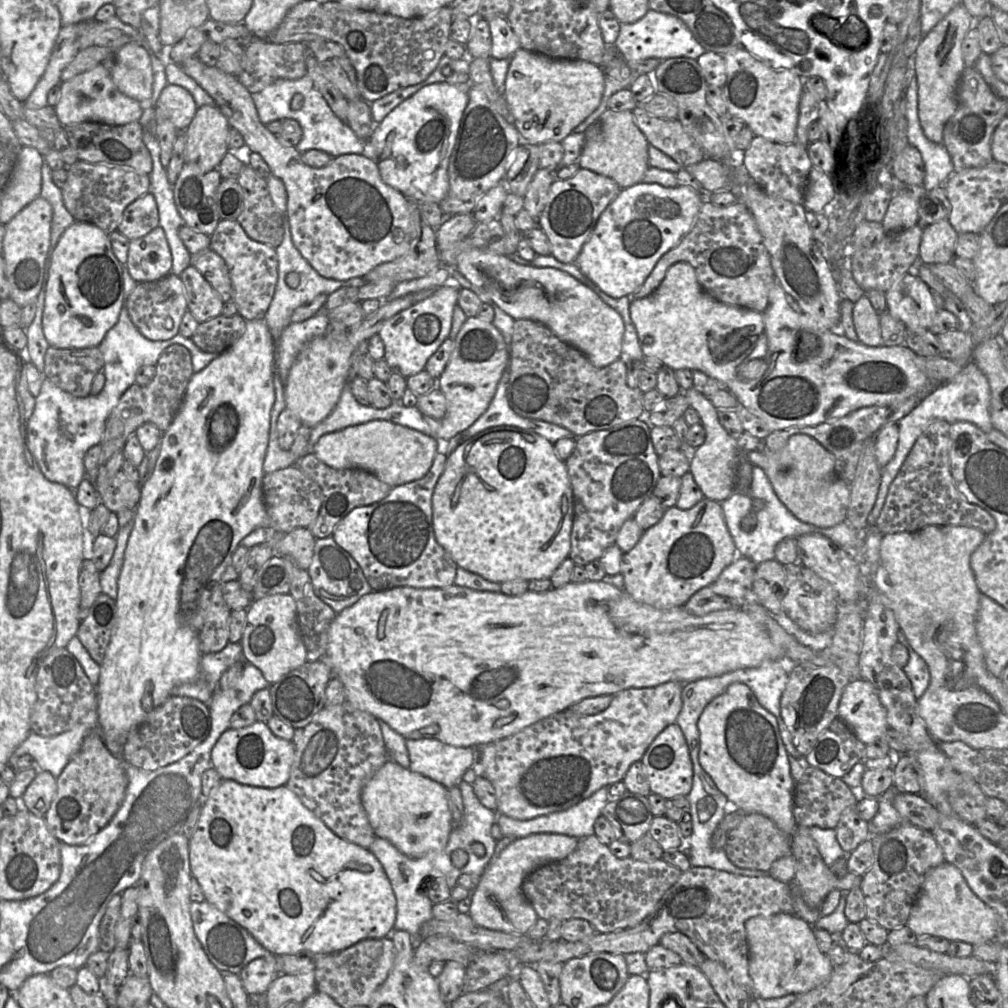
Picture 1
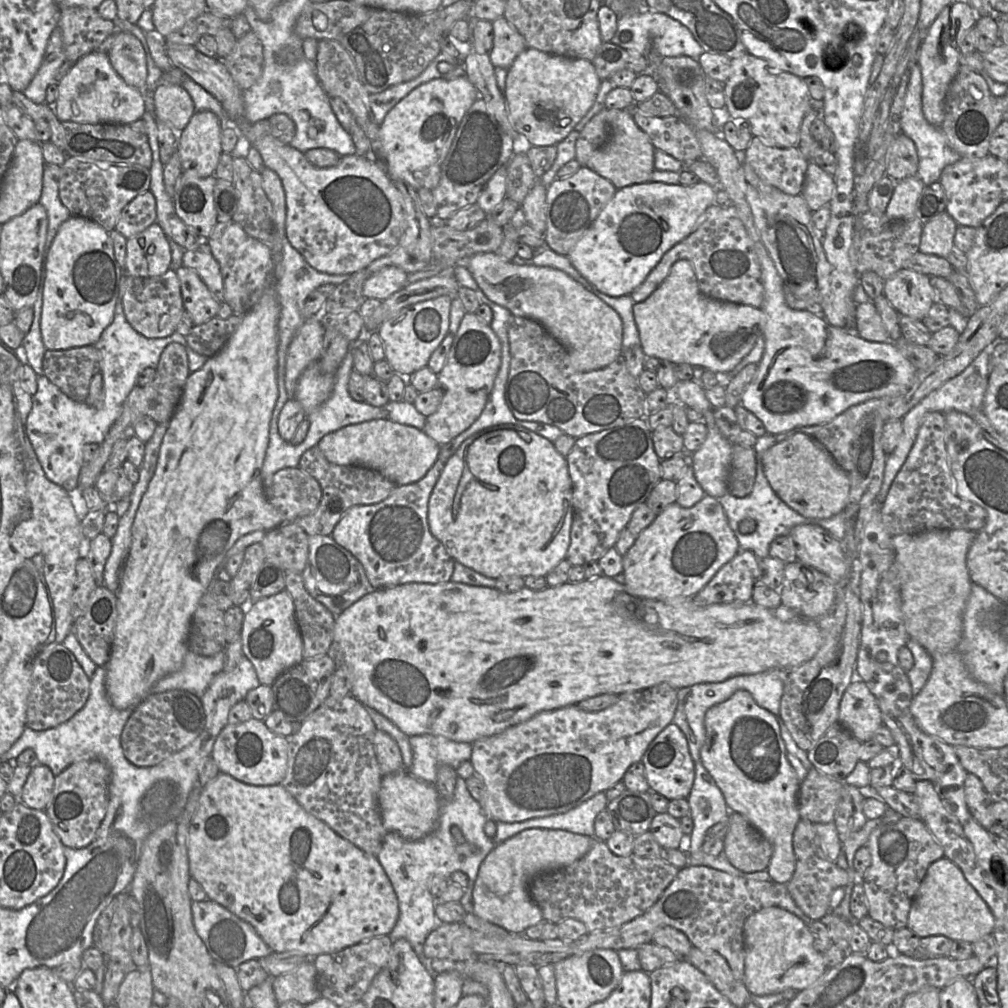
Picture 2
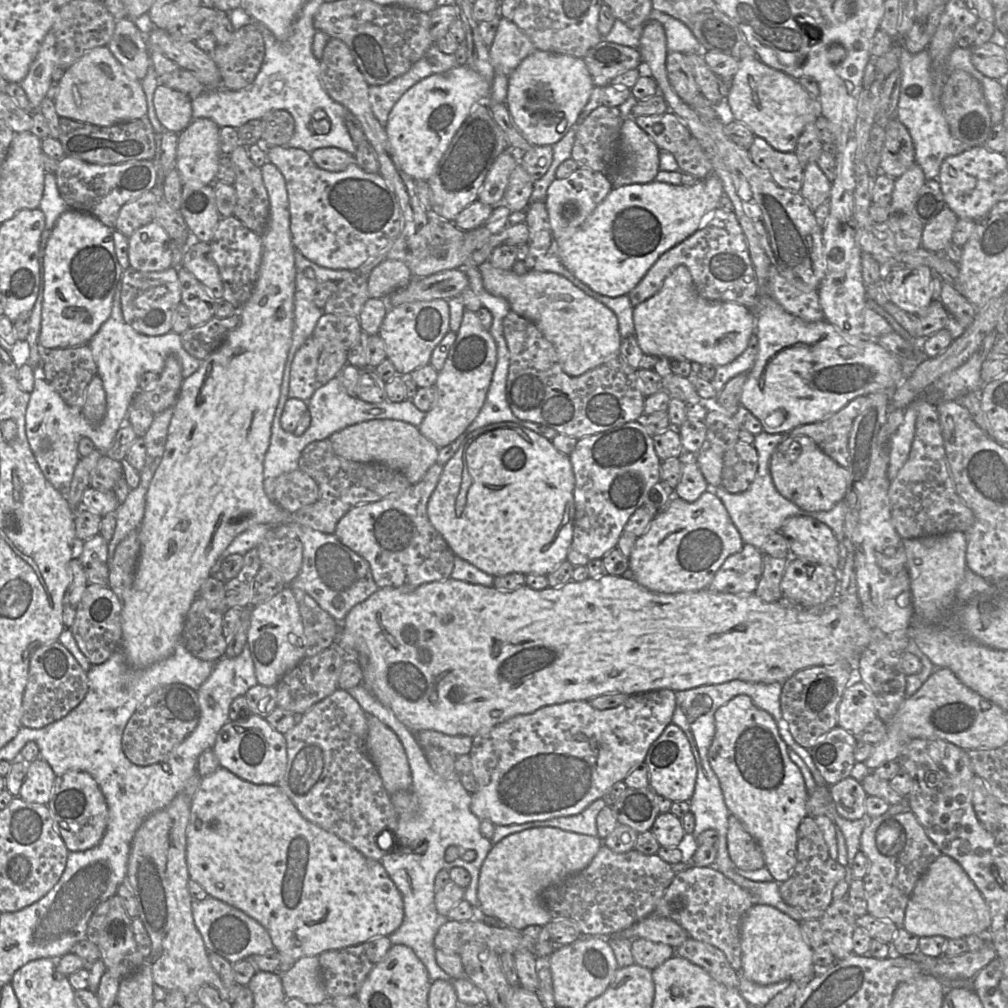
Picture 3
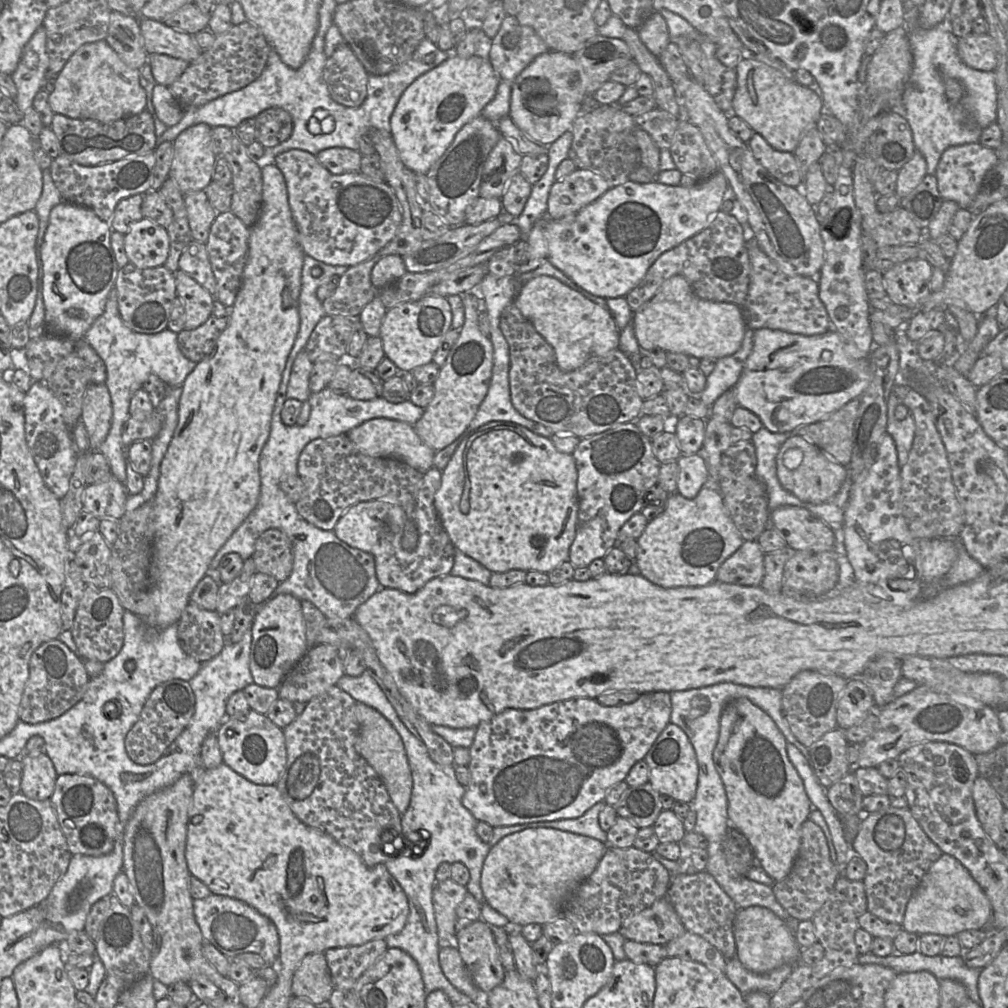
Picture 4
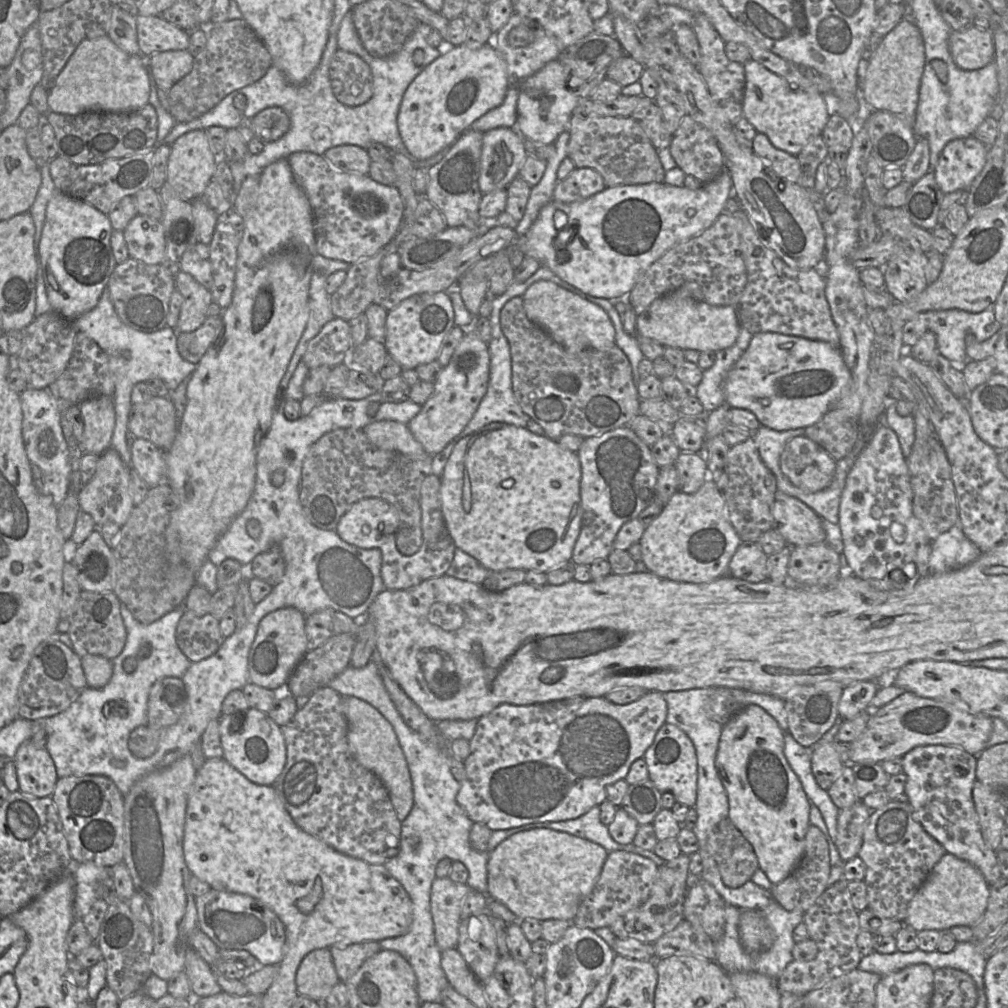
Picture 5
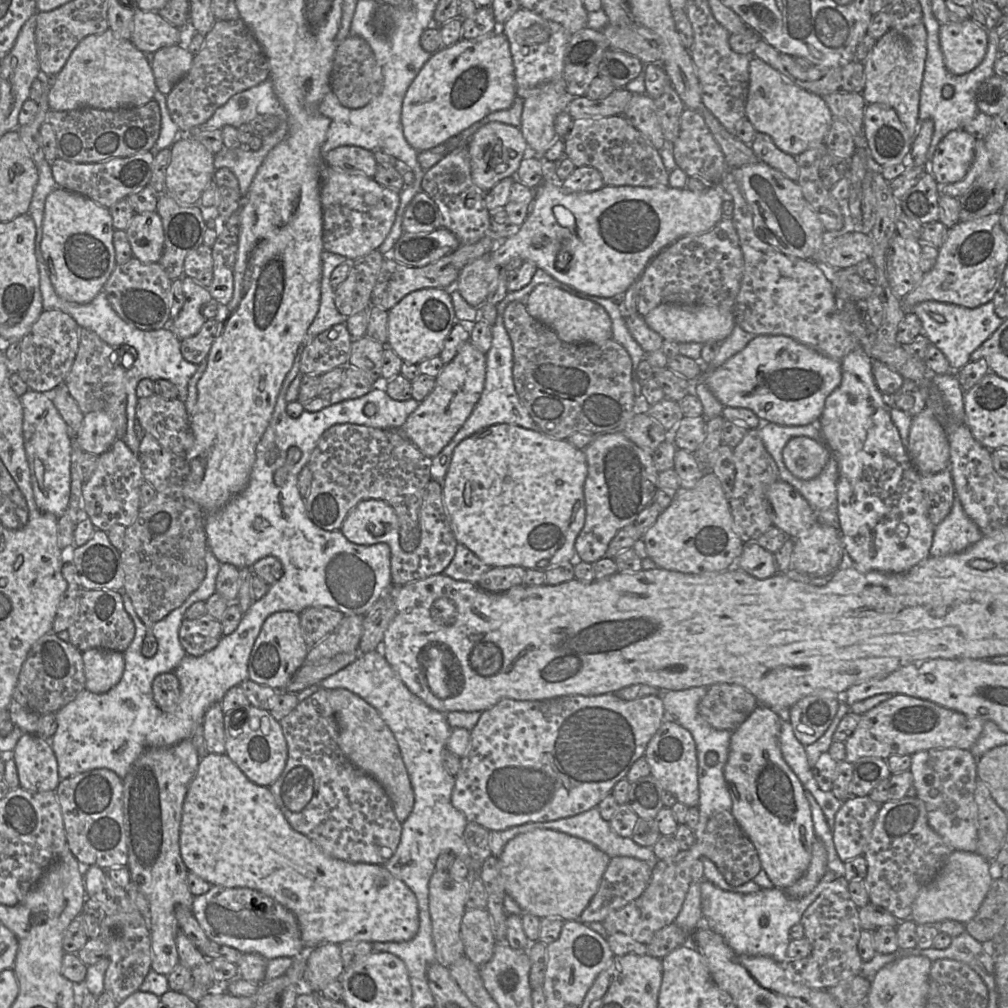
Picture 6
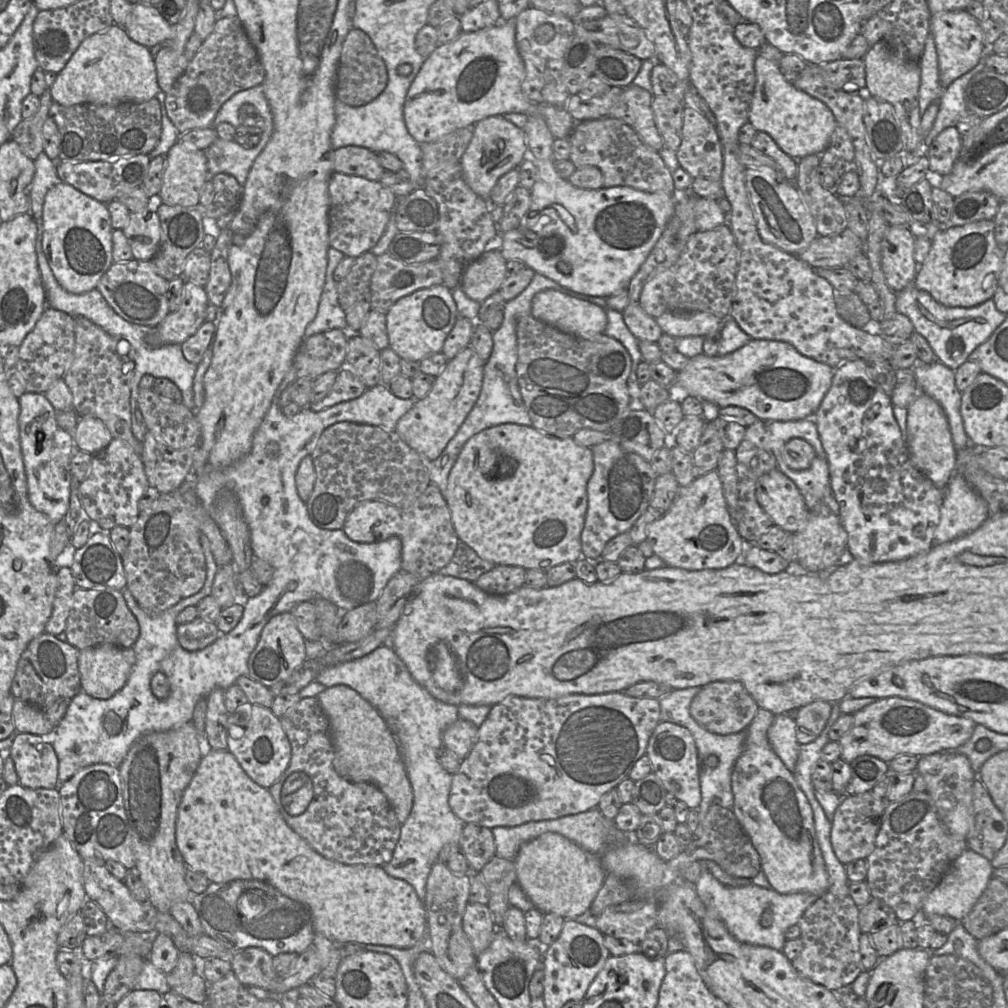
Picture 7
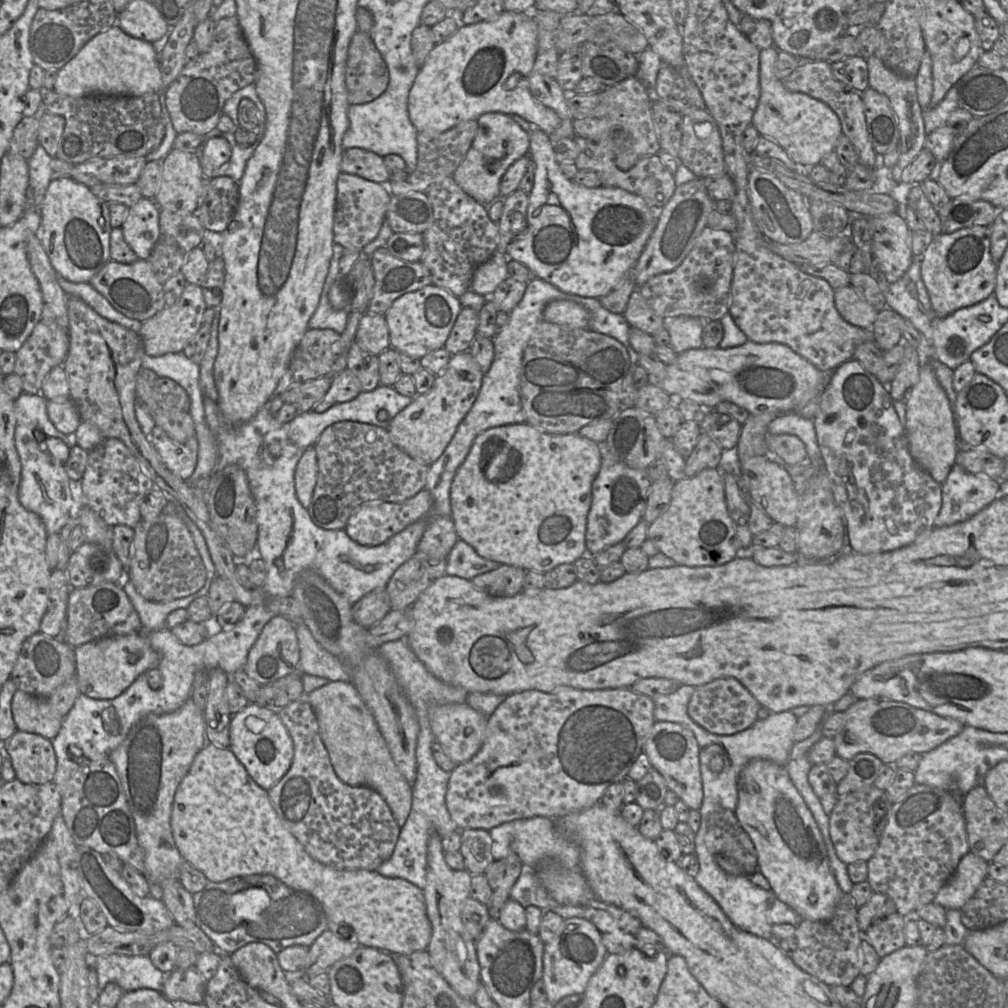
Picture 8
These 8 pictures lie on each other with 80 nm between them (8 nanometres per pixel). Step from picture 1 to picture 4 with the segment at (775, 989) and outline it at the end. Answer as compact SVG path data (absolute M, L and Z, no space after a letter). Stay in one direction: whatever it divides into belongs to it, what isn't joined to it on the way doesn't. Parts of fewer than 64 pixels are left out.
M762 906L738 910L734 919L736 956L749 971L763 974L784 964L797 964L801 947L787 923Z

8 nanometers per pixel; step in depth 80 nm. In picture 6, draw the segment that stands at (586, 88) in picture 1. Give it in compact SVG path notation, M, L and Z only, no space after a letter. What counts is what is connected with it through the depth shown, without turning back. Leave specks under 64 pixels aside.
M565 80L542 84L531 90L530 95L523 100L520 130L525 138L531 154L543 157L550 148L557 134L554 128L556 116L567 111L570 101L574 98L566 91Z

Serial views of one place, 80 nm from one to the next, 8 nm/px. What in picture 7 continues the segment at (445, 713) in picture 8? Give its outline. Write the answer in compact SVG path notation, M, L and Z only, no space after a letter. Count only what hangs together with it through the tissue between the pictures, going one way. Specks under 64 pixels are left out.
M459 718L444 731L443 747L463 760L477 740L478 729L474 723Z

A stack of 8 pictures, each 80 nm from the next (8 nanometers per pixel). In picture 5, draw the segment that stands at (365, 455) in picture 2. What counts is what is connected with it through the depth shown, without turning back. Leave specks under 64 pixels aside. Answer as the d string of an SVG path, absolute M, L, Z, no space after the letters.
M381 420L363 429L369 441L383 450L395 451L411 458L425 458L428 455L414 438L407 425L397 421Z

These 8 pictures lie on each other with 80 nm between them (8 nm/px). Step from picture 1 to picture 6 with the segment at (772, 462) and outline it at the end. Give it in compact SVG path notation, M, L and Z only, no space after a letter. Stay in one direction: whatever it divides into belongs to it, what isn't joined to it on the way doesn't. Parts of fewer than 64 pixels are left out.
M805 436L791 438L782 451L786 468L801 480L818 476L831 456L830 449L823 441Z

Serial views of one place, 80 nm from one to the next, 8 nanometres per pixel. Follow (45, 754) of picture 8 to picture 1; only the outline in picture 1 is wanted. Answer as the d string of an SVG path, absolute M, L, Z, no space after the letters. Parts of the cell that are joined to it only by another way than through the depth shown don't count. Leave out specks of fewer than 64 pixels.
M38 771L22 796L27 809L38 817L45 817L57 792L57 778L48 771Z

